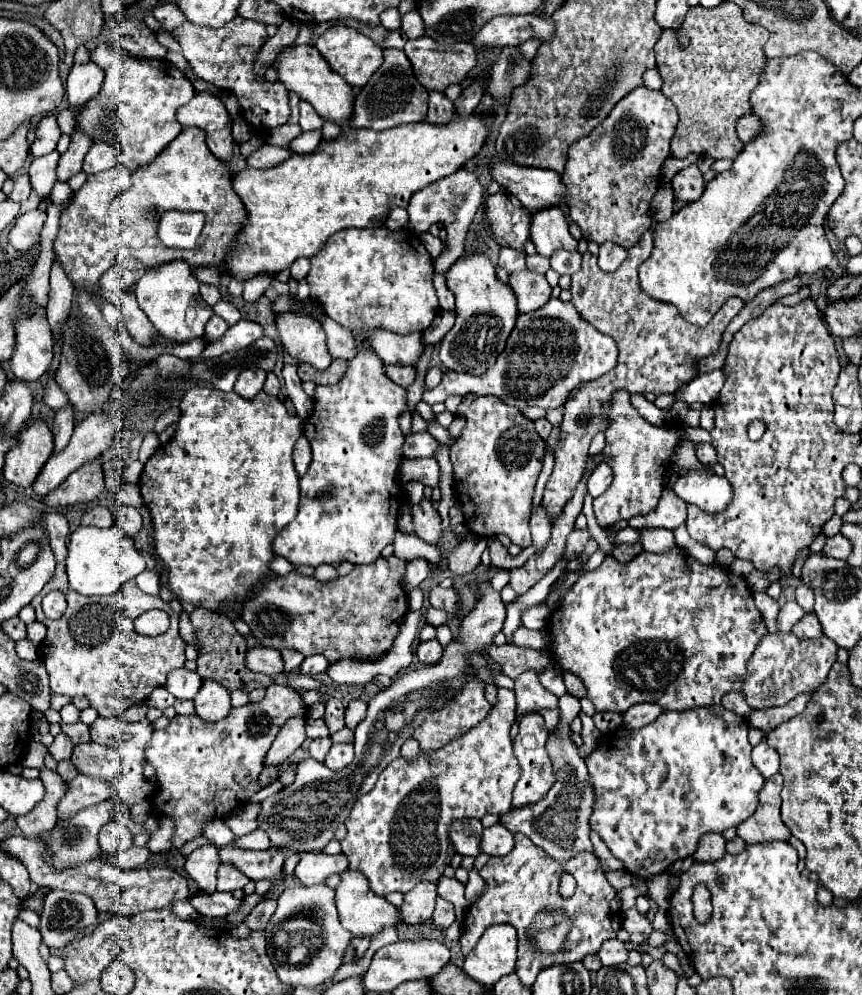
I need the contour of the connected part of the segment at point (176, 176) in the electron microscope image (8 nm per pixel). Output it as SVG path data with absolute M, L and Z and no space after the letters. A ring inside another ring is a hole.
M185 127L151 165L137 169L133 173L131 189L115 197L109 213L111 209L115 219L123 225L121 237L131 249L131 255L147 267L175 259L185 259L191 267L225 267L229 251L247 221L247 209L233 189L229 167L209 151L205 131L195 127ZM169 209L191 209L205 215L205 227L195 249L171 249L159 241L157 223Z

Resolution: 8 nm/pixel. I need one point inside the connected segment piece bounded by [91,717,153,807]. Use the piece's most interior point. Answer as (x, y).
(130, 787)

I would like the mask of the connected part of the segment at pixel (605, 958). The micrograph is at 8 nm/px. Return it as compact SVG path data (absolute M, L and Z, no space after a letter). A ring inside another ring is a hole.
M609 939L601 945L597 957L601 959L601 963L605 967L615 967L627 961L627 949L623 947L623 943L619 939Z

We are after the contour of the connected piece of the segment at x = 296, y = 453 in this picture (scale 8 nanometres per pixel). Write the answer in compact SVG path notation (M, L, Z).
M301 435L295 443L295 449L293 449L293 463L295 463L295 469L297 469L297 475L303 477L303 473L307 473L309 469L309 463L311 463L311 445L307 441L305 435Z

